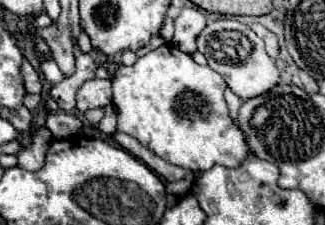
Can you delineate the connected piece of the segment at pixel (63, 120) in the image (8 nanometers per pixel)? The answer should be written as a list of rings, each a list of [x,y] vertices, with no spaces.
[[[50,113],[46,117],[46,127],[56,139],[64,139],[68,135],[74,135],[82,127],[82,123],[68,113]]]

